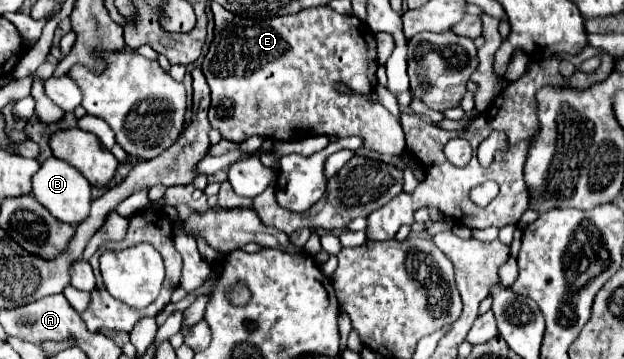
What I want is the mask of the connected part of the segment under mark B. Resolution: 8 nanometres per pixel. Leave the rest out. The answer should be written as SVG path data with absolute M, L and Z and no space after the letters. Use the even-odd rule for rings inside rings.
M56 157L46 159L32 179L32 193L36 201L42 203L56 219L70 225L78 225L88 217L90 203L92 203L90 191L92 191L92 185L84 179L84 175L76 167L70 167L66 161L60 161Z

